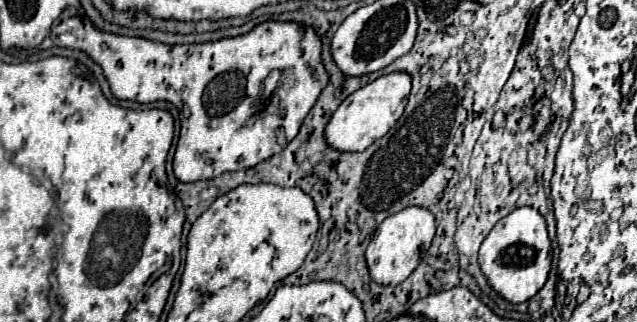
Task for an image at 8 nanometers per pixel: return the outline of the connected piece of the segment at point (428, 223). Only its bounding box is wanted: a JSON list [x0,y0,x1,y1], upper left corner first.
[366,206,436,286]

